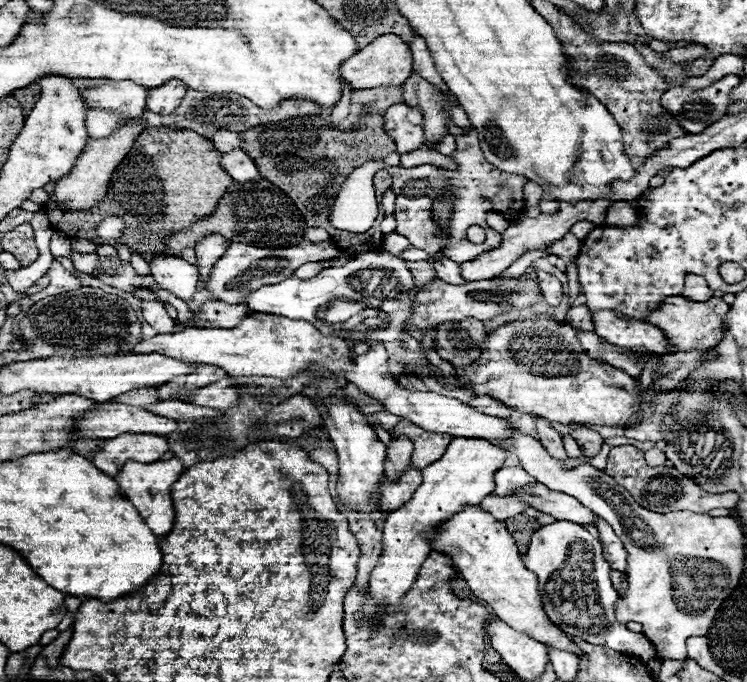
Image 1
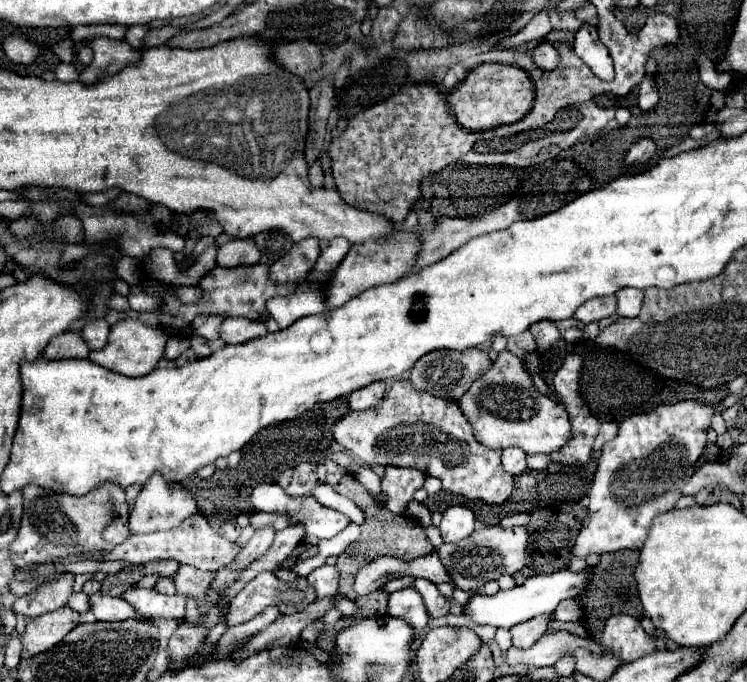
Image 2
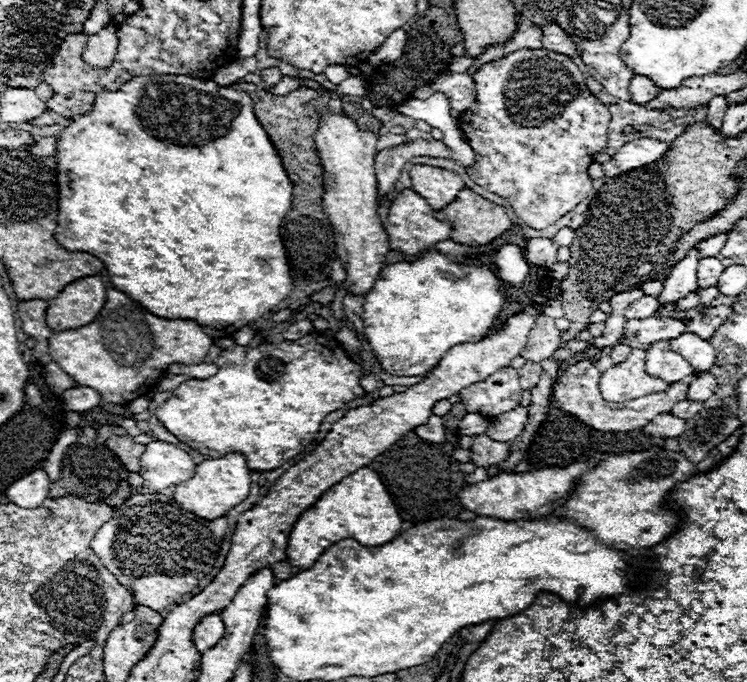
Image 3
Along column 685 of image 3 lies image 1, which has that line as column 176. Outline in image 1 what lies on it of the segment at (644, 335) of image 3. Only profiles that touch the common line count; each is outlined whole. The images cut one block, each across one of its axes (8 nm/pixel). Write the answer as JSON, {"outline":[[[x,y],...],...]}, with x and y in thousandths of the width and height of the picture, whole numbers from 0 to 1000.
{"outline":[[[190,443],[190,463],[214,490],[233,490],[233,487],[238,487],[236,469],[230,469],[222,460],[220,446],[214,446],[214,443]]]}

